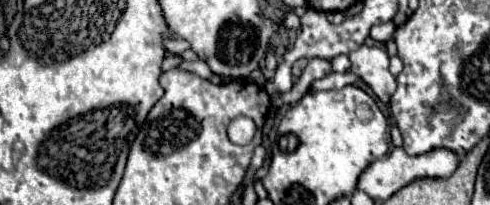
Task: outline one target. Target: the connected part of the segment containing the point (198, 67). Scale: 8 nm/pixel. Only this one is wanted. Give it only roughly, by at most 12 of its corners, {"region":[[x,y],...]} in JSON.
{"region":[[182,61],[180,69],[194,71],[196,75],[210,79],[214,73],[204,61],[186,63]]}

